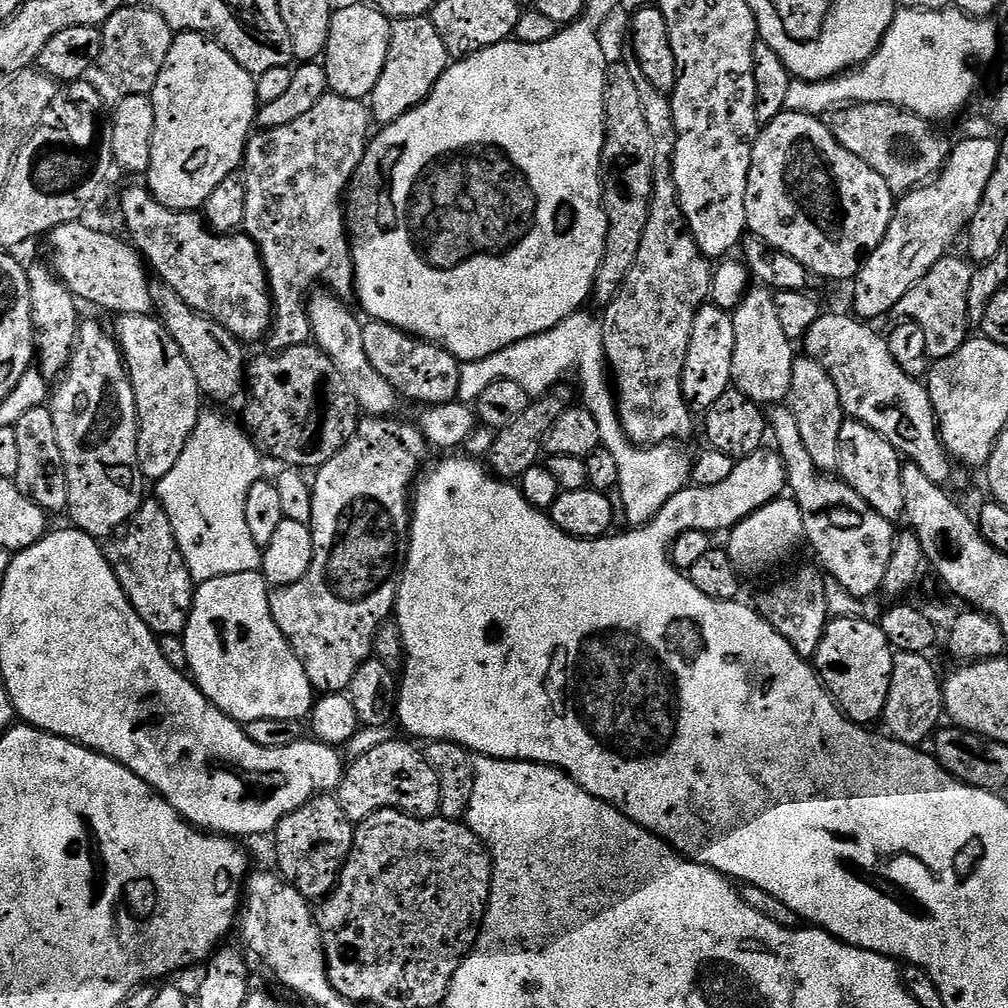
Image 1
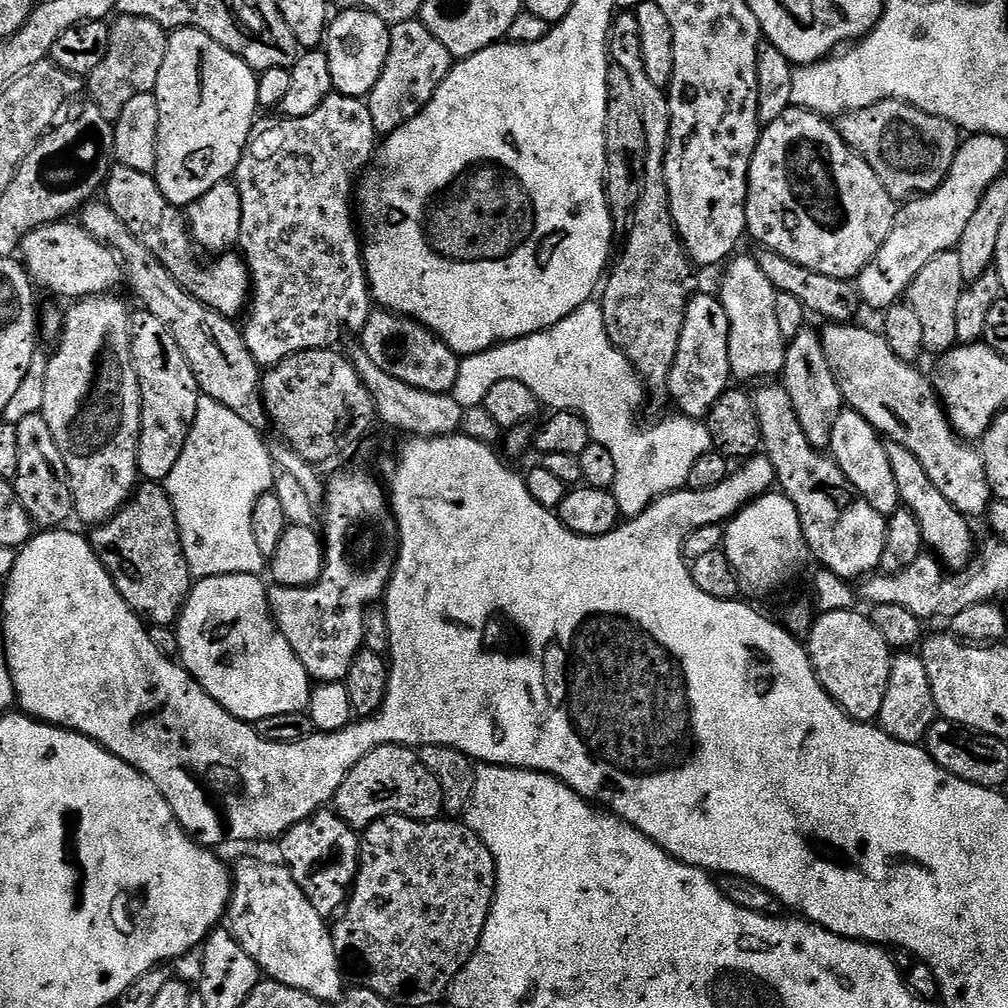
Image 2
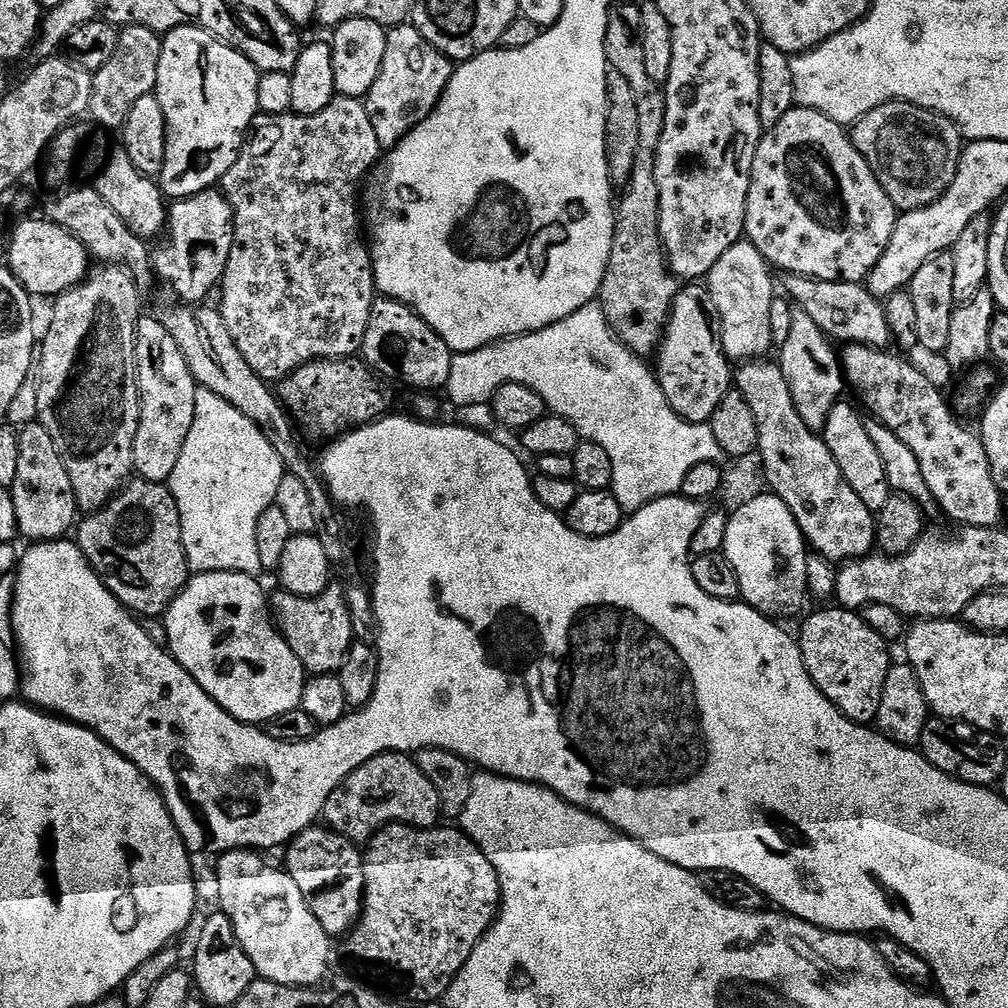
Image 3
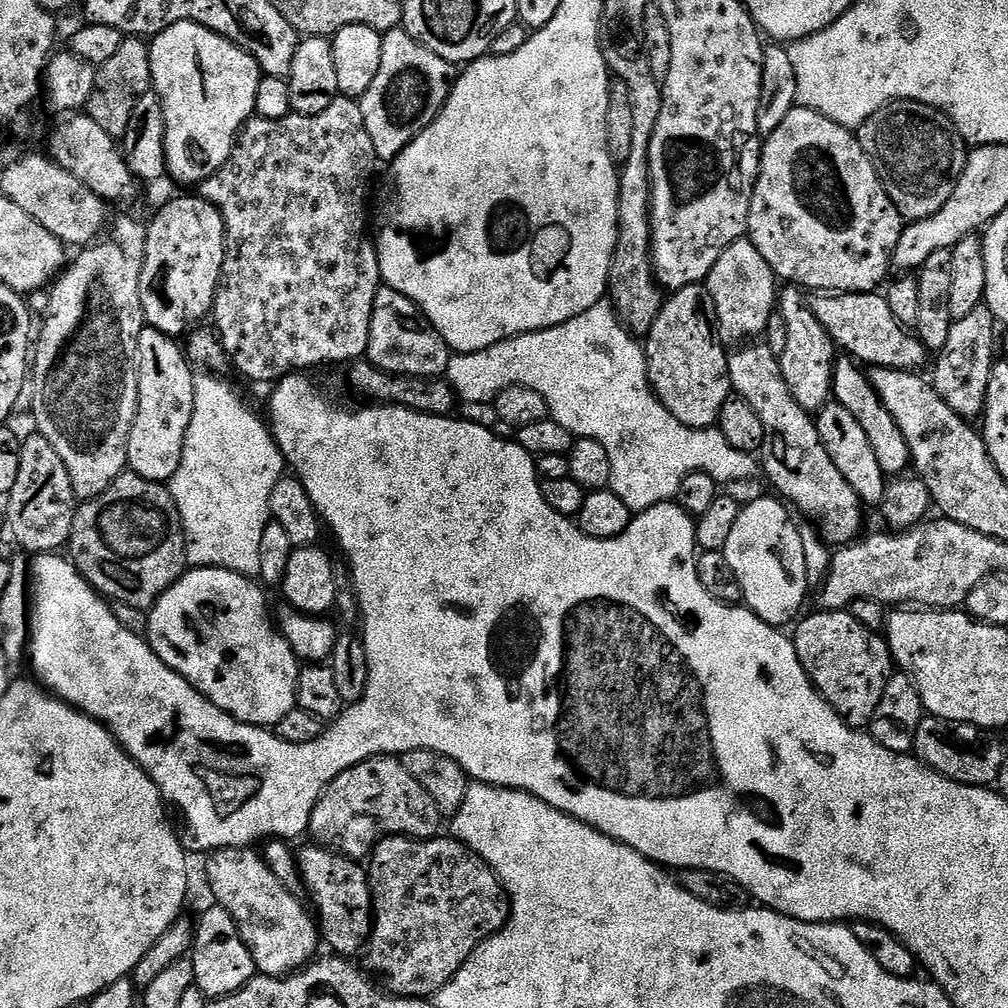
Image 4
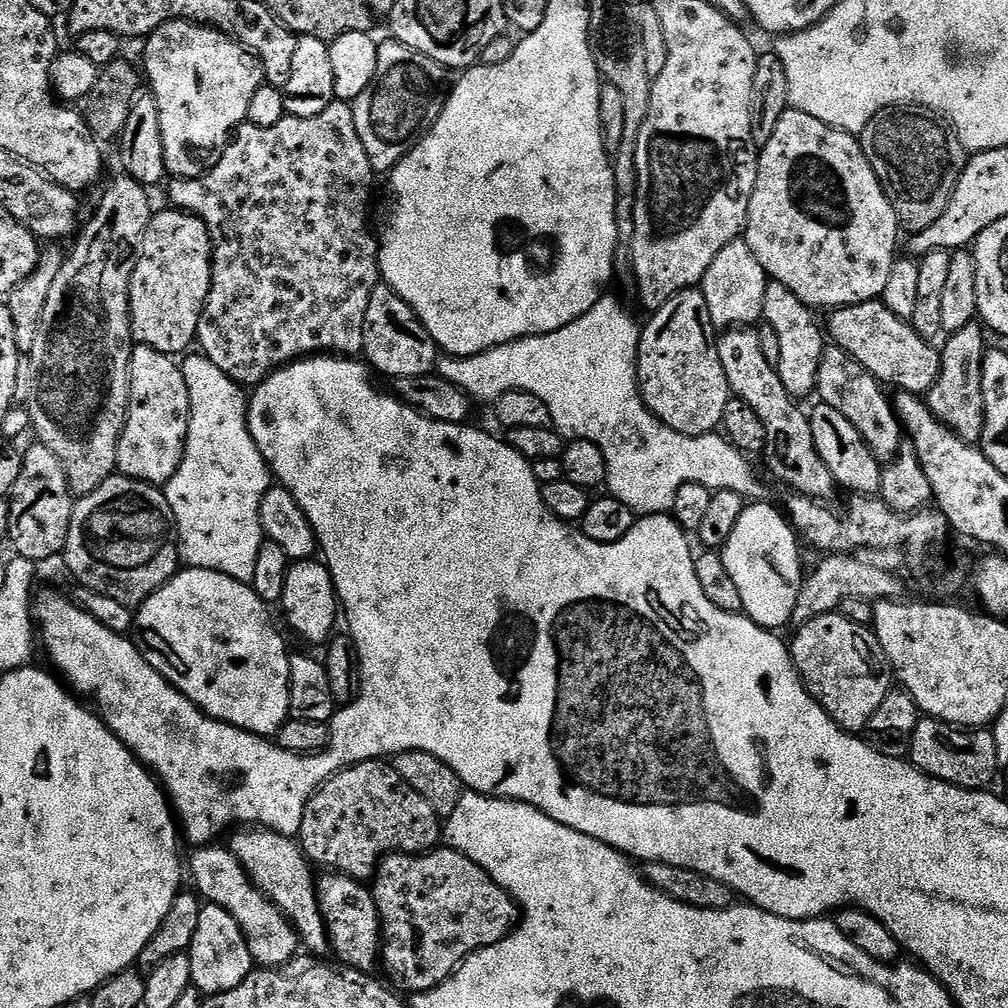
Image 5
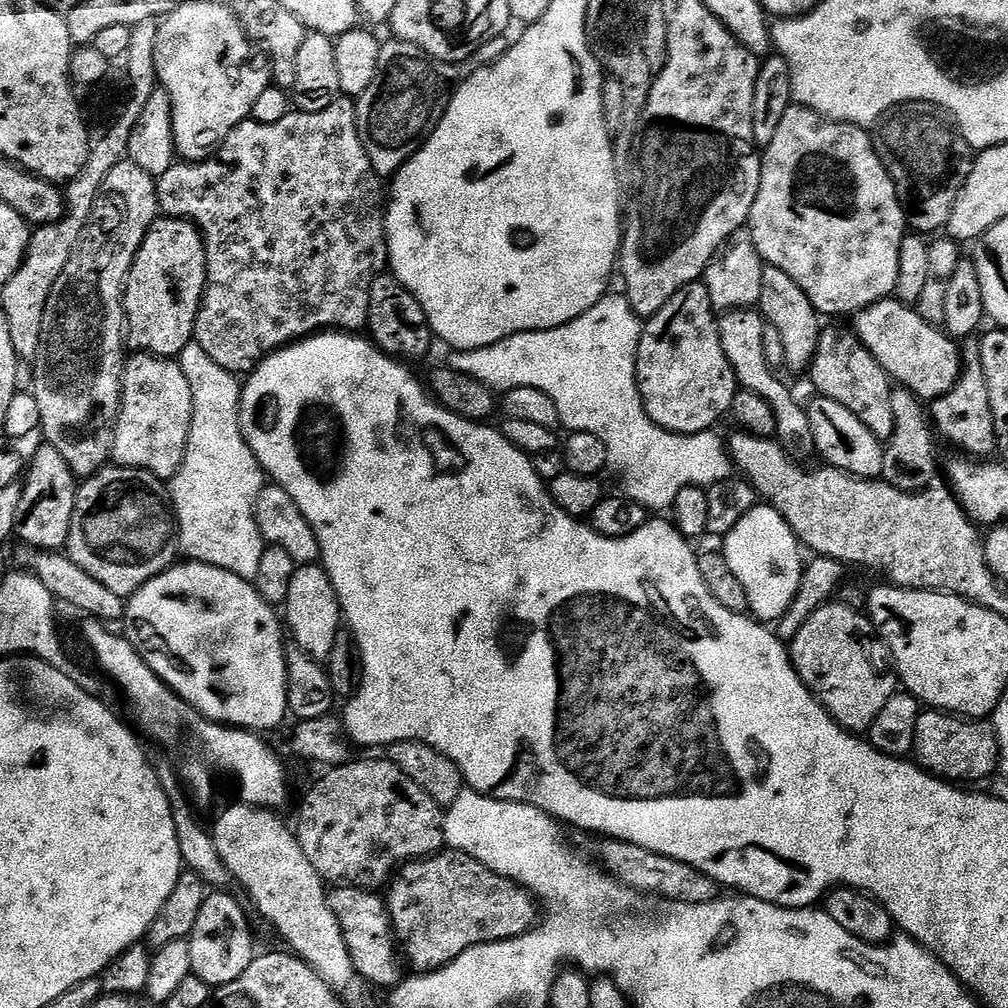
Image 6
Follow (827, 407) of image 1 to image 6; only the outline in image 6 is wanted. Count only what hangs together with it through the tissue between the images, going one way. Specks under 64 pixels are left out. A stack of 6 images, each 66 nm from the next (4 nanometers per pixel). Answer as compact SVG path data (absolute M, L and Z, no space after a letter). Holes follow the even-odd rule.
M768 266L762 274L762 288L758 311L765 321L778 330L782 342L784 363L796 372L807 373L812 367L812 359L816 357L820 333L822 331L822 317L816 307L802 294L798 282L790 278L790 274L782 274L782 270Z

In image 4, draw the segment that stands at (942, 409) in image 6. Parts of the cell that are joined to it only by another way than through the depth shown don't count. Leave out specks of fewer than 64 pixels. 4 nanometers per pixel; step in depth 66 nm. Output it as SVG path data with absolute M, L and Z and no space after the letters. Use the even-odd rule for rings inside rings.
M982 303L966 318L958 318L952 321L950 335L946 338L946 346L941 348L936 360L936 373L930 376L932 388L954 410L954 414L963 416L965 420L972 422L983 417L986 394L990 386L990 374L992 365L997 363L996 356L996 328L998 321L995 314Z

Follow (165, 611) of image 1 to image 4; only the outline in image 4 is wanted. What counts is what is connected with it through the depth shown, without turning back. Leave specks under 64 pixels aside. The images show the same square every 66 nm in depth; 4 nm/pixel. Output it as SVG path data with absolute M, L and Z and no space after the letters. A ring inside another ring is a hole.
M131 470L124 471L101 496L95 500L83 501L77 507L66 548L72 563L101 596L117 604L129 604L145 610L153 608L158 598L162 598L170 586L180 581L189 567L188 555L184 549L184 527L171 487L167 483L159 484L142 478Z

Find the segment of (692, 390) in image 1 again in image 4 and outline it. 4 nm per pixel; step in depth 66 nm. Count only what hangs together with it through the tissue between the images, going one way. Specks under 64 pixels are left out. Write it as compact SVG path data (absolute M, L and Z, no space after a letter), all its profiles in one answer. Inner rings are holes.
M703 283L679 288L665 299L642 347L644 357L648 359L648 381L652 383L652 390L665 410L674 414L674 418L678 418L678 422L682 422L686 427L713 427L719 421L722 406L728 401L729 396L733 395L733 390L728 373L729 353L717 332L715 299Z

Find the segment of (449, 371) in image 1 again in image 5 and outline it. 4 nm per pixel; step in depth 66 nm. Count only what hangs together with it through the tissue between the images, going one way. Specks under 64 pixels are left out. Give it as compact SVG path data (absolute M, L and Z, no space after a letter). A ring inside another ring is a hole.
M377 284L370 294L370 306L366 310L363 355L377 373L385 372L391 378L401 376L427 376L438 368L438 345L430 334L428 325L417 316L412 306L387 284Z

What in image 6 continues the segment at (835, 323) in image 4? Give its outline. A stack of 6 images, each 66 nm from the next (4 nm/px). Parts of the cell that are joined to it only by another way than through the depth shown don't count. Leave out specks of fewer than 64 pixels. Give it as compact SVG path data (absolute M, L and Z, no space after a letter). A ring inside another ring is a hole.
M895 298L880 300L868 308L863 308L854 317L854 331L857 338L874 354L878 366L886 370L889 380L895 382L901 388L907 388L921 401L931 402L949 392L956 385L962 371L962 352L957 341L953 340L947 332L941 330L937 325L926 322L916 313L915 307L900 303Z

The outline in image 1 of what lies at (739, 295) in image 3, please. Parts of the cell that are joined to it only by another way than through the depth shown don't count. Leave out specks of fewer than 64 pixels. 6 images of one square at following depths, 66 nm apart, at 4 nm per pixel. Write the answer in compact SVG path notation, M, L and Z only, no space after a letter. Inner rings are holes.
M756 286L745 293L737 308L733 309L734 362L732 380L737 391L746 394L761 406L783 403L789 394L793 362L796 359L794 344L782 329L775 306L775 295L763 286Z

